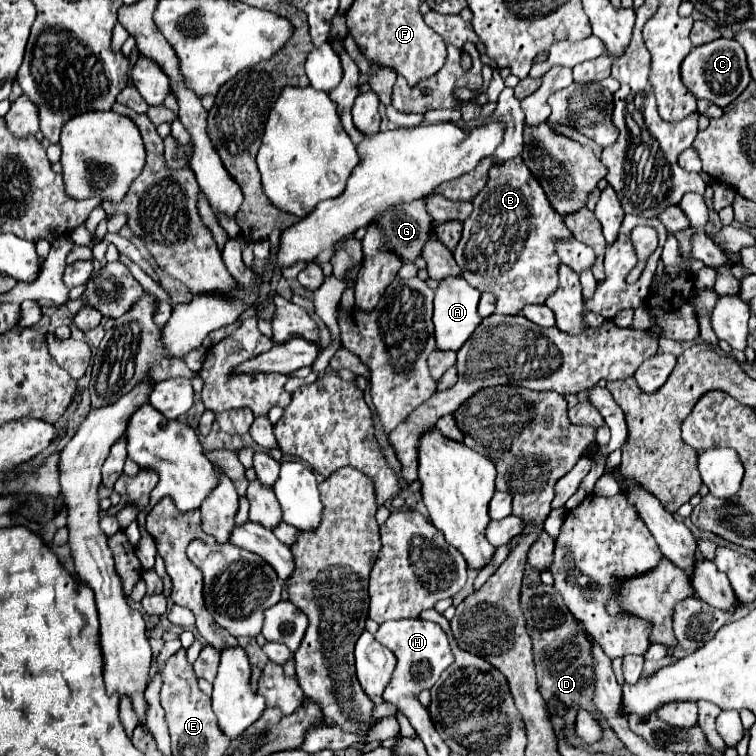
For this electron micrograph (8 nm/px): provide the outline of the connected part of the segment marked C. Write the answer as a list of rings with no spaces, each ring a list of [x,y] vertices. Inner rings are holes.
[[[718,38],[710,44],[702,44],[698,48],[692,48],[692,52],[682,62],[682,82],[696,98],[706,98],[720,108],[728,106],[732,100],[736,100],[746,86],[750,84],[752,76],[746,66],[746,54],[742,46],[734,38]]]

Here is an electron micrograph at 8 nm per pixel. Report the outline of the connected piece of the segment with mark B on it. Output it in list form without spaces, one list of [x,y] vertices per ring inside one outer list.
[[[512,158],[490,170],[490,180],[474,200],[474,212],[464,222],[462,240],[454,250],[464,280],[480,292],[496,296],[498,314],[522,314],[526,304],[544,304],[558,290],[560,258],[554,240],[570,240],[570,230],[550,210],[546,194],[522,158]]]

